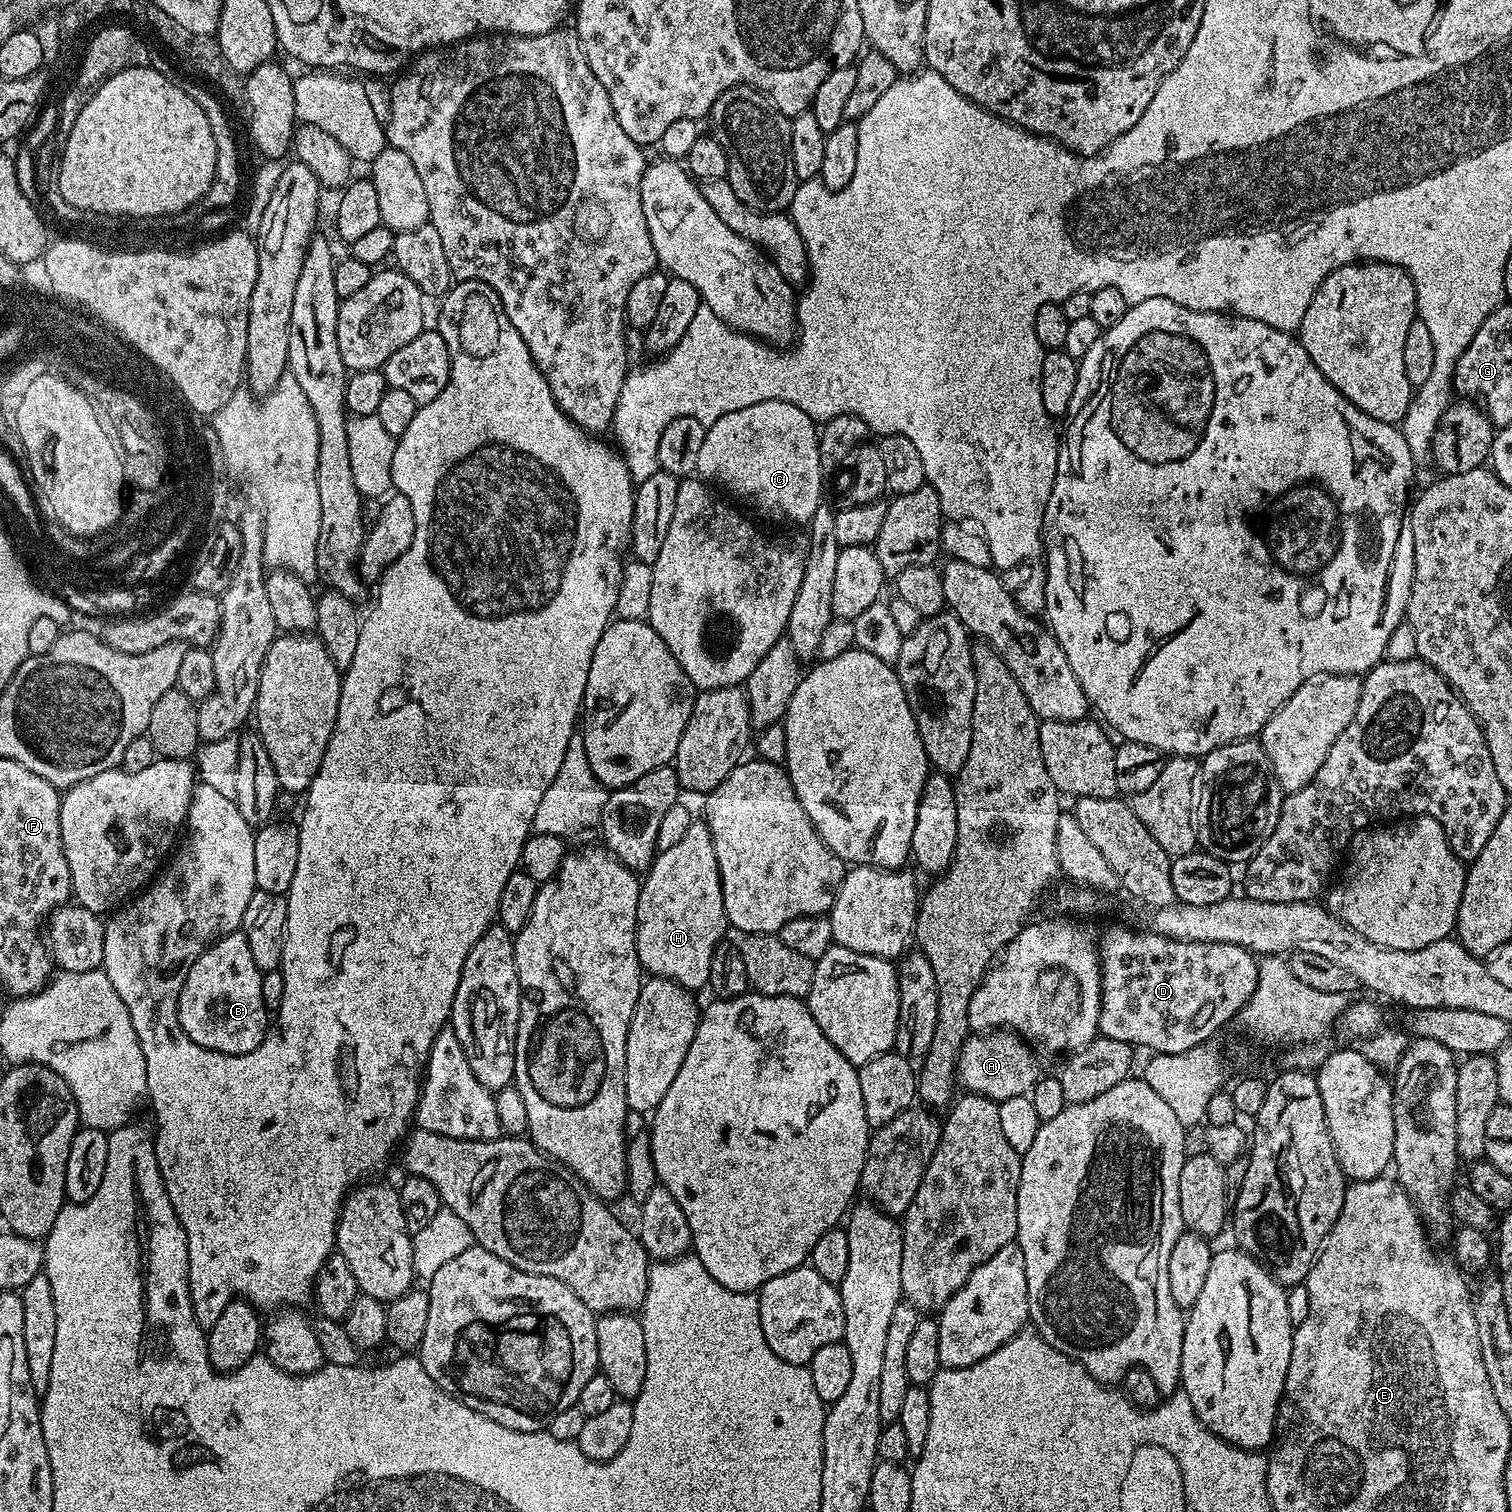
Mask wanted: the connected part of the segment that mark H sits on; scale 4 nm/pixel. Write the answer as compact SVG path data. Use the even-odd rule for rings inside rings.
M694 822L670 850L657 851L648 871L643 873L636 915L636 949L641 969L649 977L661 976L689 990L703 989L710 978L710 958L714 958L714 950L725 939L727 932L724 931L729 928L726 906L722 902L718 858L714 858L714 838L710 838L707 824Z

